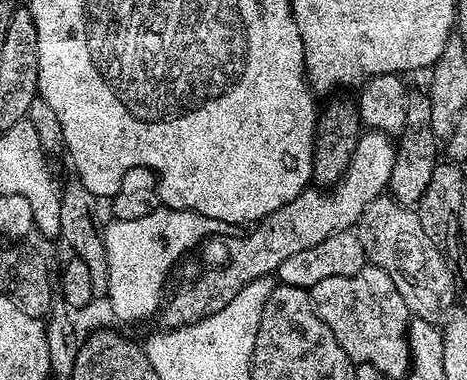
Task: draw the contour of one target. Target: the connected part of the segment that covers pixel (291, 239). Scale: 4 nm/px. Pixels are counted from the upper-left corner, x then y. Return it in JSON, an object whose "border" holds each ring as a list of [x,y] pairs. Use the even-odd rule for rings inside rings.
{"border":[[[366,130],[357,139],[355,153],[351,153],[351,165],[335,186],[318,189],[310,185],[303,193],[299,193],[299,197],[295,197],[295,201],[287,201],[283,209],[275,209],[275,213],[262,219],[248,232],[246,241],[237,251],[237,260],[228,269],[205,275],[203,281],[189,287],[185,296],[180,296],[167,313],[169,321],[180,323],[202,316],[211,317],[233,300],[249,282],[277,273],[287,258],[319,245],[332,234],[356,228],[363,209],[367,209],[371,201],[386,194],[396,152],[394,140],[390,136],[381,131]]]}

